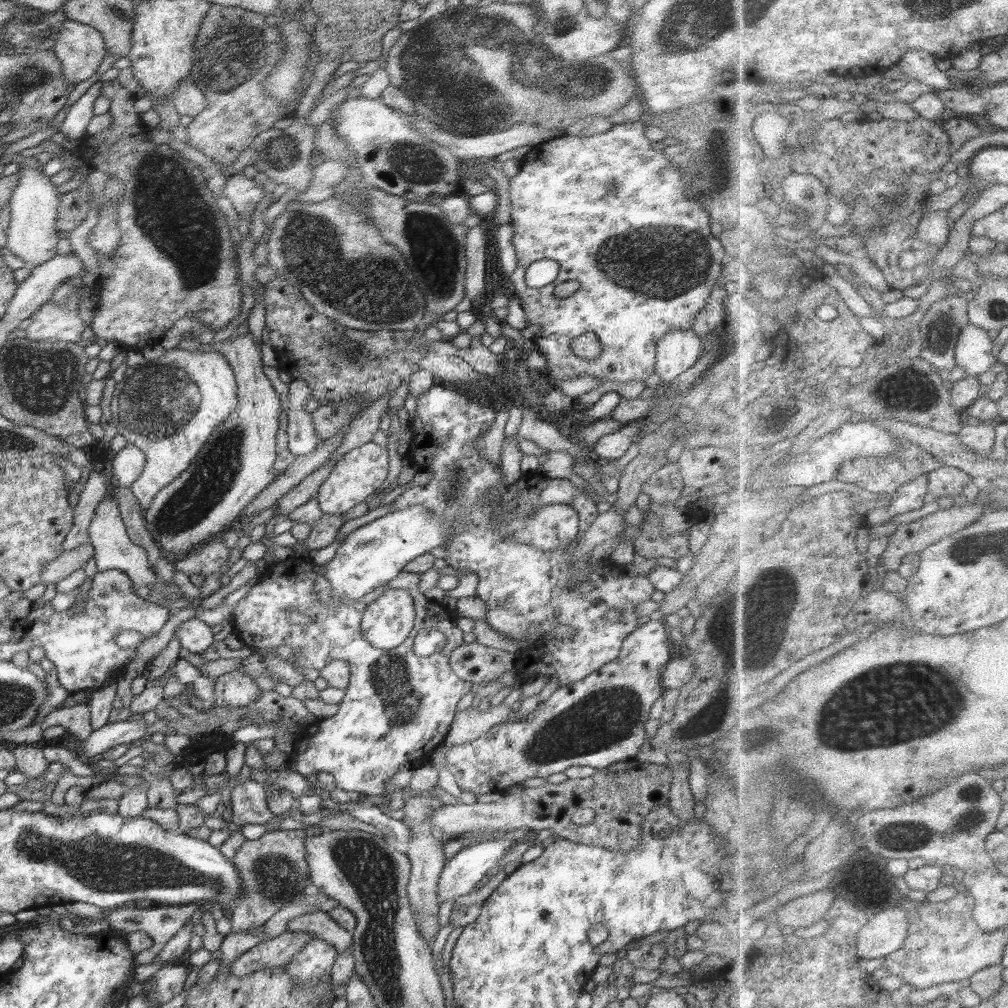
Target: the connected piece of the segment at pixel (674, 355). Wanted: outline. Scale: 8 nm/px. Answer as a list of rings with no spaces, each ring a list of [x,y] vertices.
[[[684,328],[669,332],[657,342],[655,373],[660,376],[658,389],[661,392],[694,366],[701,356],[704,341],[692,328]]]

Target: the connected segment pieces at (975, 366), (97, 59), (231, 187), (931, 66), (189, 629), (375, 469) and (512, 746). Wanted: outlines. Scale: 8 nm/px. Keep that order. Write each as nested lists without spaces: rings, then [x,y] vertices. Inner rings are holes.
[[[972,322],[964,328],[958,342],[957,362],[966,374],[990,378],[990,368],[1000,362],[994,356],[994,341],[988,330]]]
[[[69,19],[62,21],[51,49],[62,63],[64,77],[72,86],[96,73],[107,54],[100,31]]]
[[[242,173],[230,176],[220,191],[223,196],[231,199],[239,212],[255,208],[265,196],[263,181],[258,182],[258,178],[248,178]]]
[[[912,48],[912,50],[906,52],[905,57],[898,65],[912,80],[919,80],[936,89],[948,90],[952,88],[952,80],[946,74],[946,71],[938,68],[936,57],[938,58],[938,56],[932,56],[926,50]]]
[[[196,617],[176,626],[174,634],[179,638],[183,652],[202,654],[214,642],[212,627]]]
[[[368,442],[343,454],[332,468],[330,476],[322,482],[317,495],[317,502],[323,514],[346,513],[350,508],[362,503],[365,498],[378,494],[387,485],[384,480],[388,476],[388,448]]]
[[[651,620],[631,632],[622,643],[620,654],[612,662],[604,664],[578,682],[559,686],[558,690],[541,702],[530,714],[492,726],[486,734],[464,745],[438,745],[431,755],[431,764],[450,770],[462,790],[468,790],[477,797],[490,792],[506,792],[507,788],[520,785],[528,778],[547,778],[564,773],[568,768],[590,766],[598,771],[610,766],[636,759],[640,746],[646,742],[644,725],[650,720],[654,702],[663,695],[661,674],[672,658],[670,649],[674,643],[668,628],[662,620]]]

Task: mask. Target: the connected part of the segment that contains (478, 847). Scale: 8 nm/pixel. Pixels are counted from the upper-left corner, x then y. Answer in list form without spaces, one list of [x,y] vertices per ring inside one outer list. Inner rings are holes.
[[[492,840],[462,848],[446,861],[438,880],[438,901],[458,898],[474,891],[474,887],[514,847],[514,840]]]

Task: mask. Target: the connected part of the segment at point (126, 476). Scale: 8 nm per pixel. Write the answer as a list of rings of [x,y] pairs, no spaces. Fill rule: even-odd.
[[[127,444],[112,460],[114,482],[129,487],[144,470],[146,458],[137,446]]]

